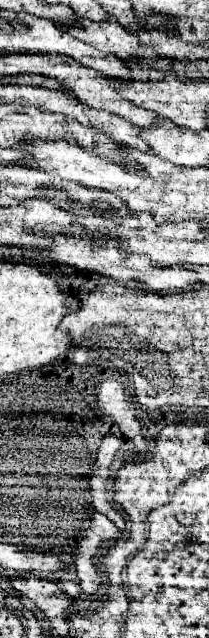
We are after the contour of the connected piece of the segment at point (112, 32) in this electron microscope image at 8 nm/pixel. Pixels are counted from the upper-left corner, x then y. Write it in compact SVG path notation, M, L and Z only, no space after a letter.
M80 18L78 28L68 28L70 34L78 40L86 40L98 50L106 50L112 54L120 54L122 58L128 56L132 48L138 48L138 34L124 30L118 22L90 22Z

